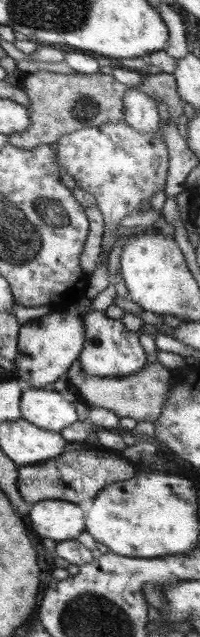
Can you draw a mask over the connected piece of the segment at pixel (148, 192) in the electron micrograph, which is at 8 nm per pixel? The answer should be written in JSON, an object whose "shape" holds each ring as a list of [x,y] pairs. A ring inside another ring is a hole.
{"shape":[[[123,120],[77,129],[58,138],[56,143],[57,148],[54,152],[60,168],[65,171],[67,176],[74,179],[77,188],[89,192],[96,200],[96,207],[100,210],[104,222],[99,262],[107,270],[108,253],[116,241],[115,232],[119,220],[129,216],[143,200],[149,200],[153,198],[155,192],[164,190],[165,178],[167,178],[167,161],[169,160],[165,143],[161,140],[159,131],[140,133]]]}

